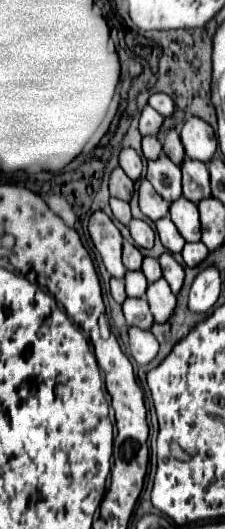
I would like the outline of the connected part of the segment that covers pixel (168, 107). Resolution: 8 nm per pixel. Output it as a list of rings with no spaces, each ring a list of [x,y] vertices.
[[[152,94],[148,102],[156,112],[160,112],[164,118],[170,118],[174,114],[174,102],[168,94]]]

